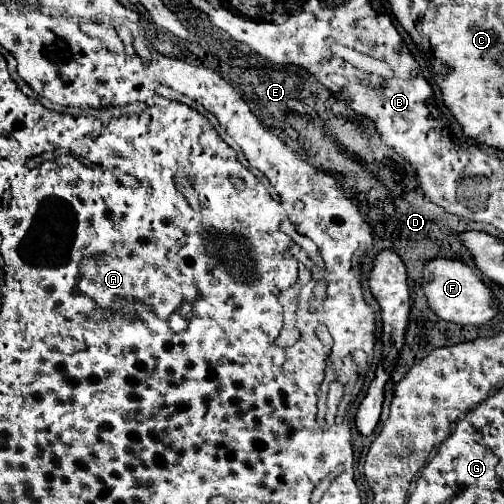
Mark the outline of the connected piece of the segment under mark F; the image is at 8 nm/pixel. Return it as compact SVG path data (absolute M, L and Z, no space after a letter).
M429 259L423 267L423 281L421 289L427 297L429 309L443 321L451 321L457 325L483 325L491 321L497 311L499 303L493 299L491 289L481 281L481 277L465 263L453 259Z

